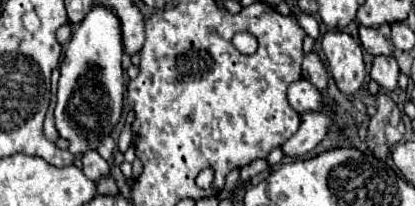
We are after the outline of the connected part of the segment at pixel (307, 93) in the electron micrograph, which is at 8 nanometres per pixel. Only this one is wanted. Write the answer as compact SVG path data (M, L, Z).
M299 79L299 81L293 81L289 85L289 89L287 89L287 101L289 101L289 105L297 113L319 111L323 107L321 93L307 79Z

